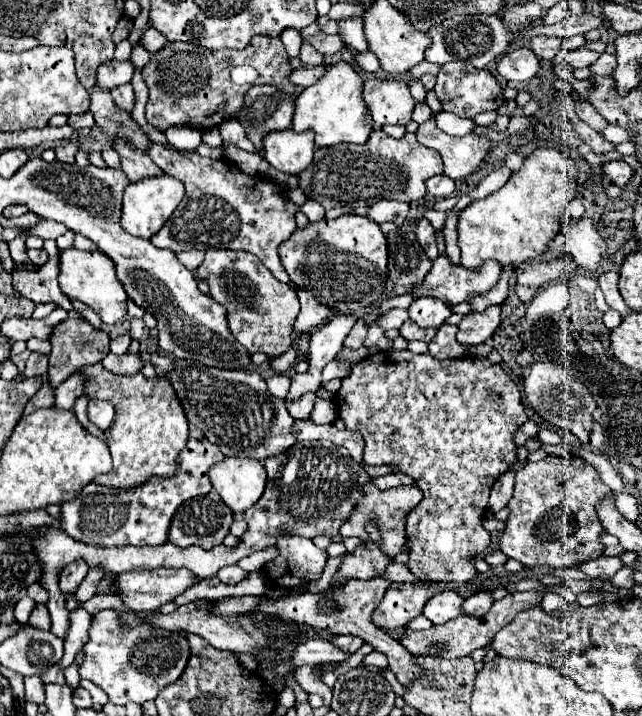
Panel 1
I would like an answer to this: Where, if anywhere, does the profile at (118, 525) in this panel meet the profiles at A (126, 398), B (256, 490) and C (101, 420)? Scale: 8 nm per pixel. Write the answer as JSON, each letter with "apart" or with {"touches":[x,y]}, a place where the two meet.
{"A":{"touches":[152,476]},"B":{"touches":[210,468]},"C":"apart"}

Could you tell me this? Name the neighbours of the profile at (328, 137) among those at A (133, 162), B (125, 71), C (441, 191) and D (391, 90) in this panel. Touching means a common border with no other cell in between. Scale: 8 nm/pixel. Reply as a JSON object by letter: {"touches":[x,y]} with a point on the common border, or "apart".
{"A":"apart","B":"apart","C":"apart","D":{"touches":[366,106]}}

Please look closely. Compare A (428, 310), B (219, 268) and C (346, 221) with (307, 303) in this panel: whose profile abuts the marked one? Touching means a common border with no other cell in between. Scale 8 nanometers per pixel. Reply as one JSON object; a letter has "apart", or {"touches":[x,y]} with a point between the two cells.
{"A":"apart","B":{"touches":[299,309]},"C":{"touches":[316,298]}}

